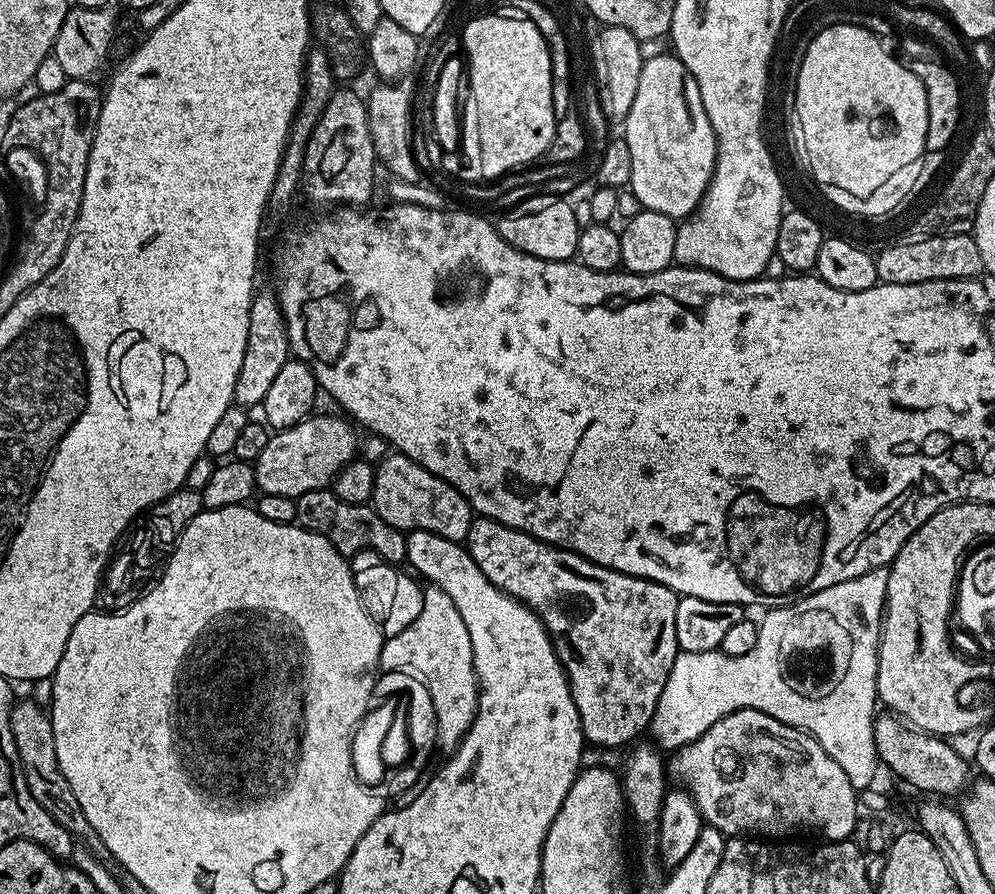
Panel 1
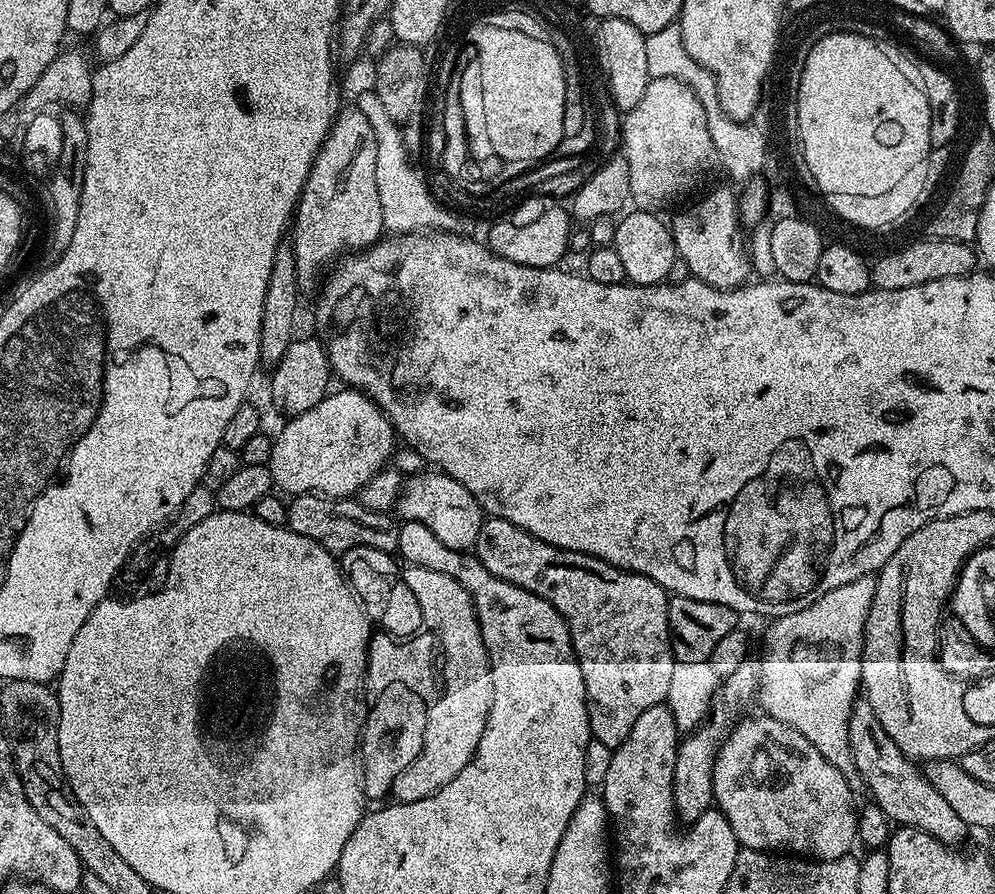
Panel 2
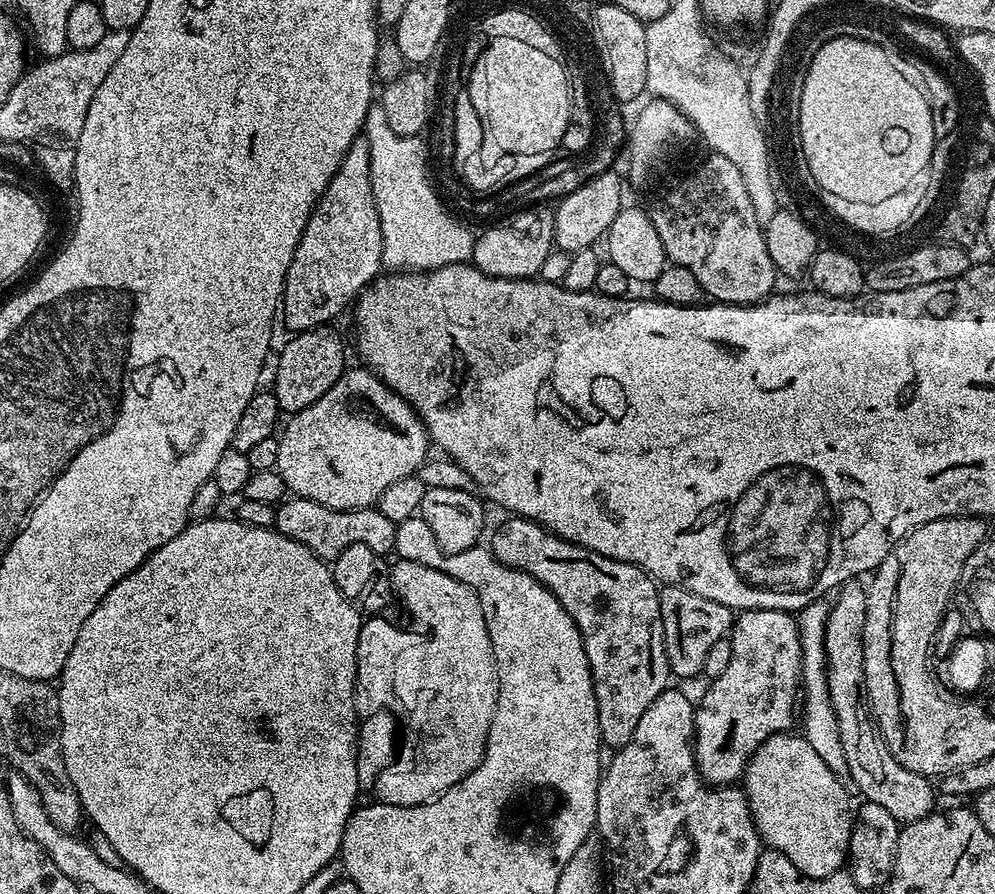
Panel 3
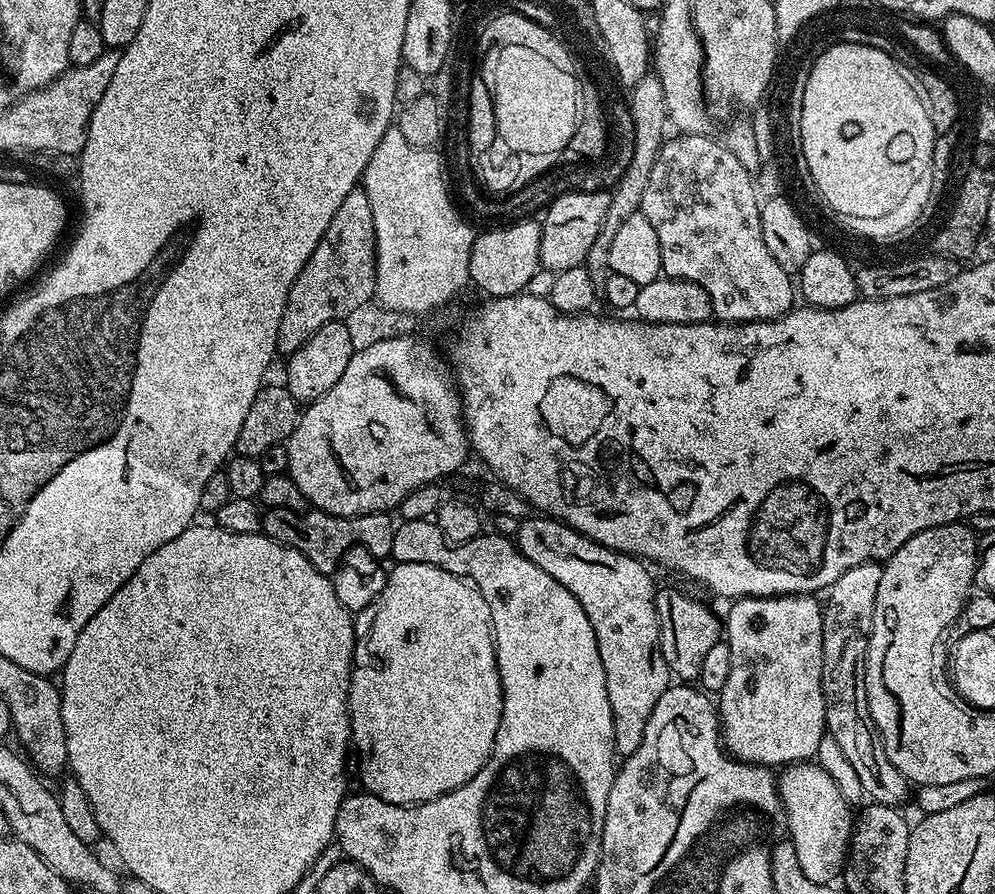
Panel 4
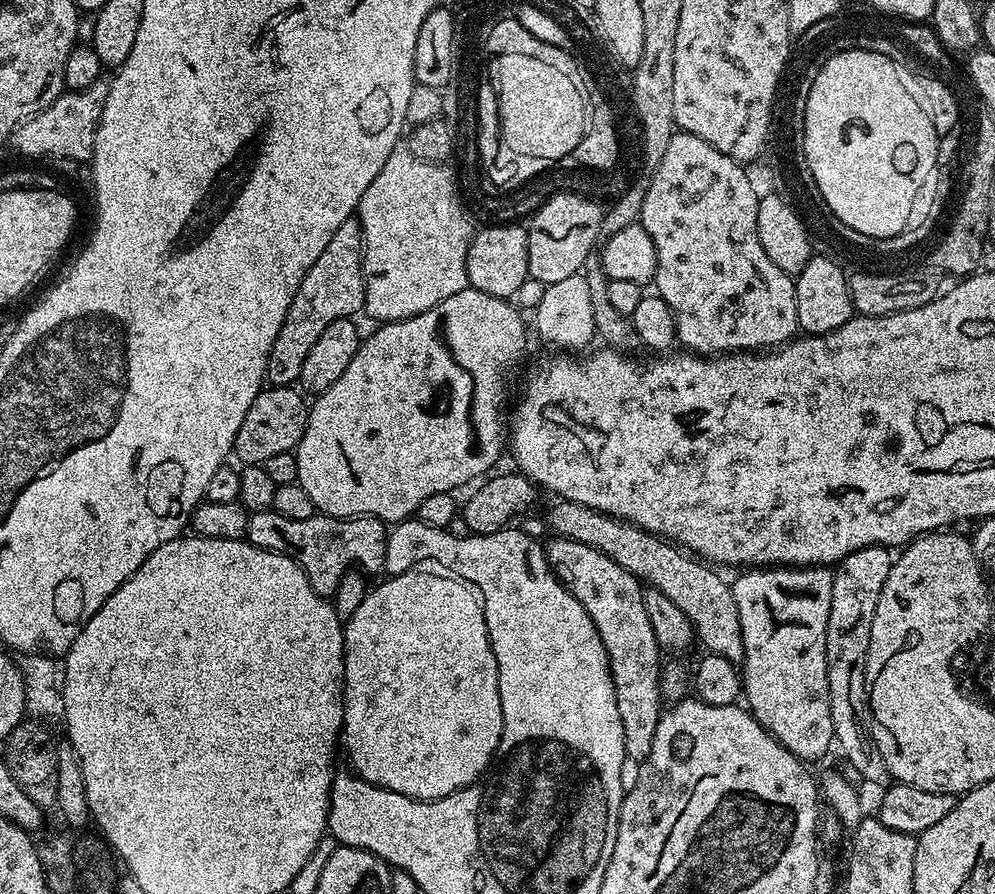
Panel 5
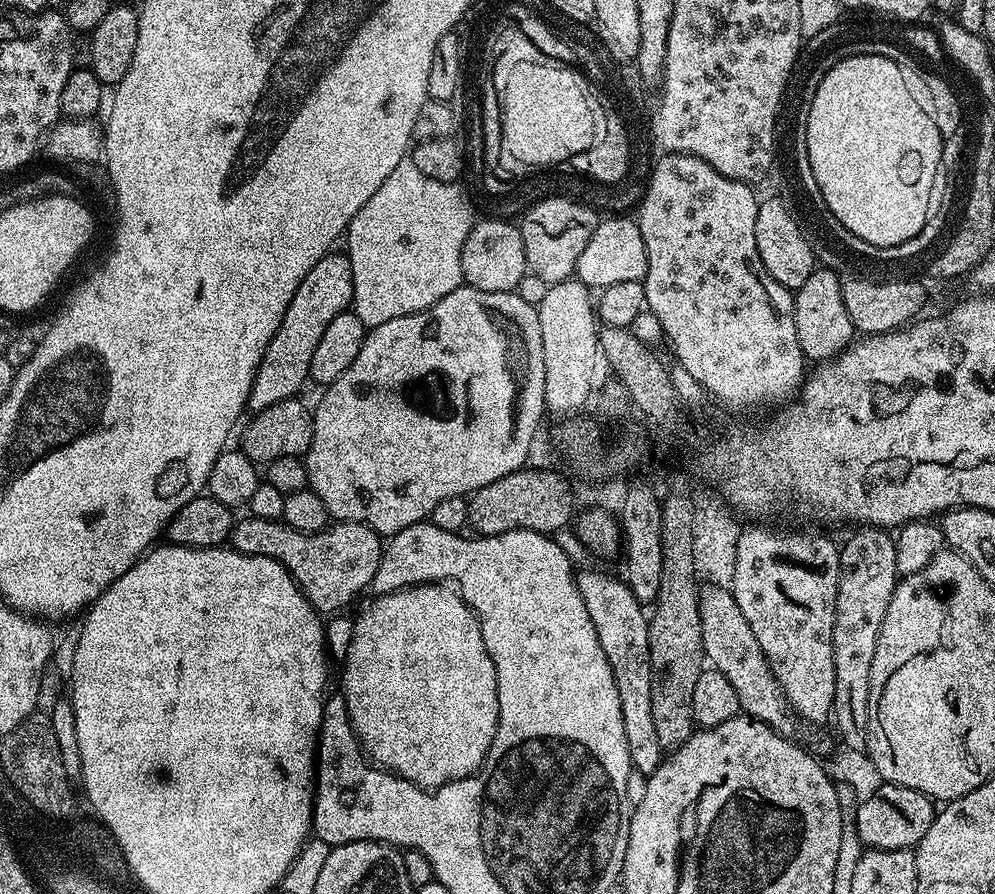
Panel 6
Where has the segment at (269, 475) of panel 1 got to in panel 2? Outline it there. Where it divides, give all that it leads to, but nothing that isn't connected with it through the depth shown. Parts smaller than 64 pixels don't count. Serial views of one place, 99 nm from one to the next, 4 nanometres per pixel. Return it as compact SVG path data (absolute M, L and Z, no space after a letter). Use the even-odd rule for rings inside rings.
M350 387L343 391L329 391L318 406L306 410L306 414L291 417L288 425L280 433L275 433L267 465L272 472L272 483L277 489L281 488L281 493L314 492L333 498L352 498L391 461L388 459L392 456L392 447L398 444L398 437L384 411L362 391Z

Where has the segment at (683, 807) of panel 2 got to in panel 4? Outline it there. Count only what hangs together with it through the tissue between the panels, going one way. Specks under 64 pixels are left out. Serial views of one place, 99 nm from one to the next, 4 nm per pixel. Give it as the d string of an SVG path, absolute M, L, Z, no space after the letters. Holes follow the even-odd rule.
M815 595L742 596L731 601L726 616L730 678L718 694L720 739L724 751L747 764L787 766L811 761L826 735L822 694L822 604Z

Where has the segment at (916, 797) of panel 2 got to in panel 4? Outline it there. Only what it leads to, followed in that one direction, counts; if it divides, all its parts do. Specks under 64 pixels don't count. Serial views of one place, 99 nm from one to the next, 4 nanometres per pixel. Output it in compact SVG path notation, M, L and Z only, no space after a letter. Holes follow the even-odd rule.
M873 562L846 570L846 574L827 589L828 604L826 600L822 608L822 694L826 702L827 735L842 746L842 754L846 754L858 774L858 782L862 782L865 797L878 804L900 806L907 796L909 799L910 782L886 754L868 709L864 681L864 661L868 658L868 635L872 633L878 582L882 582L882 567Z

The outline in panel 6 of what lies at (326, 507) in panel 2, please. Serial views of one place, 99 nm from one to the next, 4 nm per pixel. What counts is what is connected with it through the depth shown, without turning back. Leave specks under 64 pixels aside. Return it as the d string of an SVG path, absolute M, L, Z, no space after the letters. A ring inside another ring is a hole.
M251 514L245 517L245 520L237 519L232 525L231 547L242 554L274 558L274 562L281 564L291 574L294 582L302 590L302 594L317 612L321 614L339 613L363 588L367 589L371 585L374 574L378 570L382 537L370 525L341 520L329 523L328 527L320 532L299 532L280 520L267 520Z

